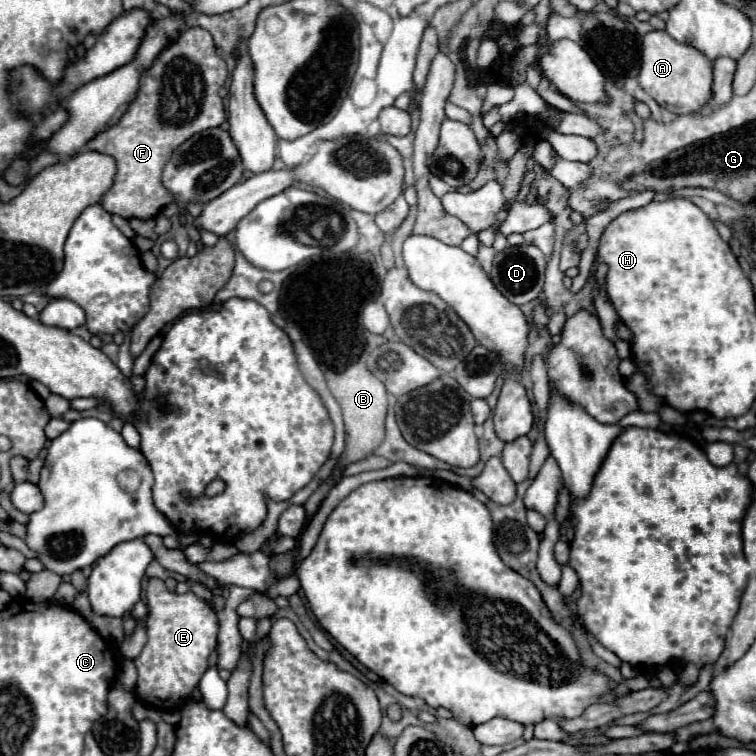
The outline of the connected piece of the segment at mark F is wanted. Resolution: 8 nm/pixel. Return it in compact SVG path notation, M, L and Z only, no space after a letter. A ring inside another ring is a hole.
M185 26L179 36L161 50L153 64L141 74L139 92L123 118L85 144L85 150L109 154L117 160L115 184L101 200L101 206L109 214L155 218L167 204L173 204L173 194L161 186L165 162L169 162L173 150L193 134L215 128L225 120L225 106L217 92L225 84L227 74L227 64L217 54L213 36L205 28Z

